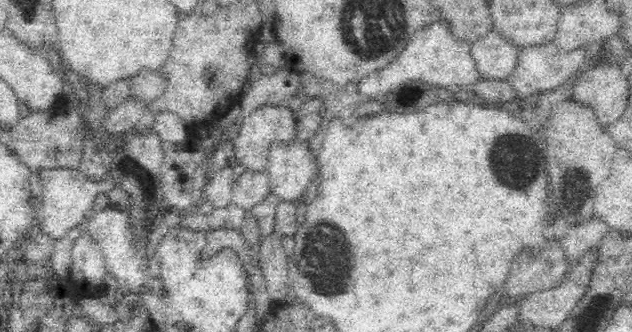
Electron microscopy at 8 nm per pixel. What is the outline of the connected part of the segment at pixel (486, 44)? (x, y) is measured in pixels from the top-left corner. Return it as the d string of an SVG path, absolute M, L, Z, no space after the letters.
M489 31L467 45L469 57L475 61L475 69L481 77L503 79L515 65L518 49L507 44L499 34Z

